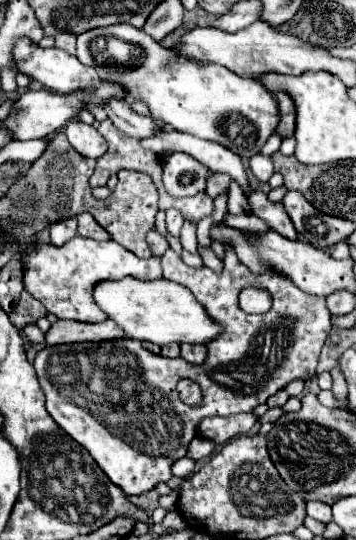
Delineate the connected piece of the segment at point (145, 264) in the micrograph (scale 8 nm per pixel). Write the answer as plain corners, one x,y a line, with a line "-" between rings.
76,236
64,246
52,244
38,244
38,248
30,254
22,254
24,262
24,288
40,300
46,310
64,320
78,320
78,322
104,322
108,316
96,306
92,298
92,290
98,282
104,280
122,280
126,276
138,280
158,280
162,278
160,258
136,258
130,250
122,248
114,240
98,242
90,238

